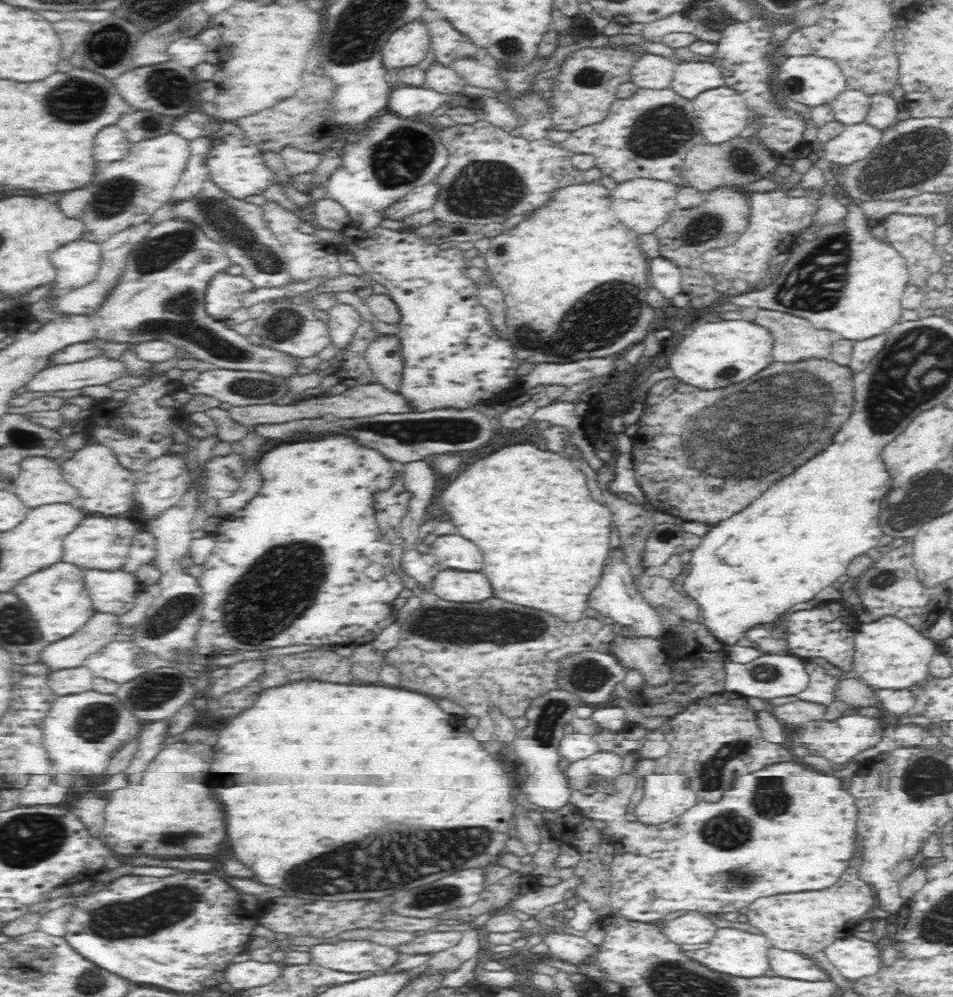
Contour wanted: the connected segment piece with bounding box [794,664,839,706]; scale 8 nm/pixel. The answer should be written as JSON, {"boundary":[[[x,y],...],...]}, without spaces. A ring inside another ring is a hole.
{"boundary":[[[806,664],[806,673],[809,675],[808,686],[804,692],[796,694],[794,698],[798,700],[808,700],[808,702],[818,702],[818,704],[830,704],[836,700],[836,682],[838,678],[834,678],[832,674],[839,674],[829,668],[822,668],[818,664]]]}

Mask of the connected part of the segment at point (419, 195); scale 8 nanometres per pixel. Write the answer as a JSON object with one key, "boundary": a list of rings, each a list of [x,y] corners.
{"boundary":[[[431,181],[424,186],[416,187],[412,193],[408,194],[394,206],[387,208],[387,218],[390,220],[404,220],[410,218],[422,210],[432,209],[438,194],[440,194],[439,182]]]}

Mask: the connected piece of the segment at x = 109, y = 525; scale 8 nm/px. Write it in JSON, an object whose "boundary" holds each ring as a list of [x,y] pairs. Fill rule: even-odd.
{"boundary":[[[87,515],[62,540],[61,561],[80,568],[82,571],[117,571],[123,570],[130,545],[140,528],[126,518],[104,518]]]}

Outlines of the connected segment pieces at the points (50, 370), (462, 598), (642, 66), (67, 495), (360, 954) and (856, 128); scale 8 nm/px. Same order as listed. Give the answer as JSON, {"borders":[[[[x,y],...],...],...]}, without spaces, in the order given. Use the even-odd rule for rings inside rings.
{"borders":[[[[105,355],[73,362],[70,364],[52,364],[43,371],[35,374],[26,384],[27,392],[44,392],[50,400],[55,399],[59,395],[78,393],[87,387],[100,385],[112,385],[113,380],[124,376],[124,363],[120,363],[118,359],[111,359]]],[[[442,568],[430,580],[427,593],[453,603],[476,603],[492,597],[490,581],[484,573]]],[[[654,54],[638,57],[631,68],[631,81],[639,89],[662,90],[669,88],[676,70],[676,60],[670,60]]],[[[46,456],[24,460],[20,464],[20,476],[17,476],[13,486],[13,493],[29,510],[56,503],[79,505],[76,489],[65,481],[58,462]]],[[[339,938],[337,942],[321,942],[307,949],[317,965],[347,973],[388,970],[401,958],[393,947],[370,940],[346,941]]],[[[861,122],[855,125],[844,125],[843,131],[821,147],[826,166],[844,164],[869,159],[881,146],[882,131]]]]}

